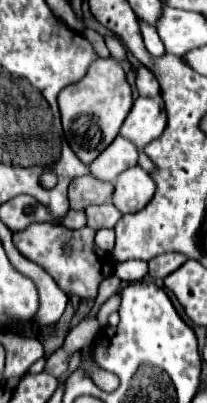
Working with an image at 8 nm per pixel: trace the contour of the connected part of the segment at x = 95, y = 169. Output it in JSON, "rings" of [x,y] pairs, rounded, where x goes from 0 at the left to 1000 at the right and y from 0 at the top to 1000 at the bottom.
{"rings":[[[560,337],[560,347],[435,407],[435,432],[502,452],[560,452],[570,432],[609,417],[657,412],[667,372],[589,337]]]}

